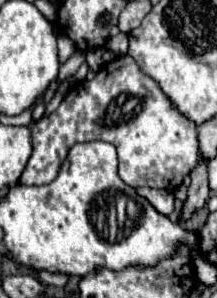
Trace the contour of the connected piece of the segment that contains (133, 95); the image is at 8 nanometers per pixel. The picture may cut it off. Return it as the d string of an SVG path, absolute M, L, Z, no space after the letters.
M130 55L116 57L116 61L102 67L92 81L76 85L54 113L32 123L34 151L20 183L50 183L58 175L72 145L96 139L116 147L120 161L118 175L130 187L174 191L198 161L198 125L174 109L174 103L162 93L160 85L142 73Z

